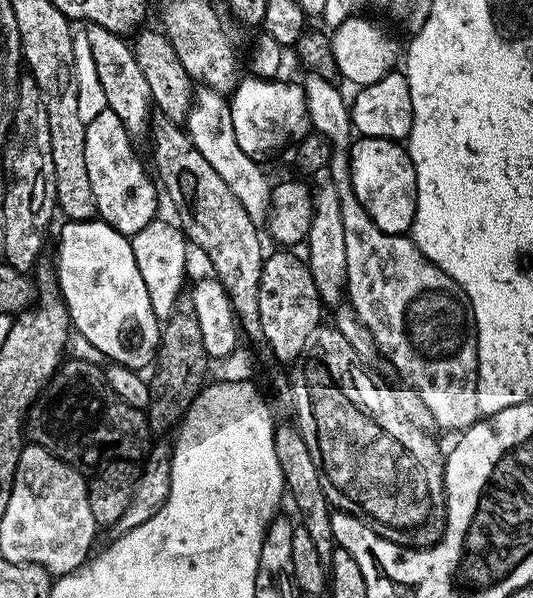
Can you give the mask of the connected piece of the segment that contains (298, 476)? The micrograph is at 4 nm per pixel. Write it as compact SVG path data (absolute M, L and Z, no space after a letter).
M295 423L276 424L274 438L274 454L278 454L278 466L282 466L284 475L284 486L287 495L292 496L296 508L300 511L299 523L314 538L314 547L322 557L324 565L332 563L332 549L334 541L332 538L332 513L326 494L322 494L322 482L318 482L318 466L314 466L314 458L310 458L310 446L302 438L299 427Z

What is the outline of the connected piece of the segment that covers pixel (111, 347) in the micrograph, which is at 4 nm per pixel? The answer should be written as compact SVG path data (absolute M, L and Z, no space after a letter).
M99 218L68 220L56 240L54 267L71 327L96 346L105 361L135 370L155 361L162 321L150 306L150 294L146 294L138 262L134 262L129 237Z

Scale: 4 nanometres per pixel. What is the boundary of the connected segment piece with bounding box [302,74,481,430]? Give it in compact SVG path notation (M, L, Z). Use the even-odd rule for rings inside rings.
M305 75L302 85L311 127L332 144L332 158L326 168L332 176L331 183L338 190L342 206L342 227L346 234L346 296L357 318L364 323L372 336L375 351L381 352L392 363L392 368L405 380L407 387L422 398L426 410L430 410L433 421L444 428L463 430L475 424L481 415L478 410L476 394L476 375L478 374L478 346L476 345L476 323L472 317L472 306L468 296L434 262L430 262L418 250L418 246L407 235L386 234L374 226L364 205L352 193L352 175L348 169L348 153L354 139L352 113L349 101L335 87L333 81Z

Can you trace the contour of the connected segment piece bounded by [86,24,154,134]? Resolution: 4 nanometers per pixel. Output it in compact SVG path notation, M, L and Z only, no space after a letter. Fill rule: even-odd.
M88 24L86 31L90 38L90 54L94 54L94 67L98 70L102 90L106 90L107 107L114 110L114 114L118 114L118 118L122 118L124 129L130 134L147 133L154 105L150 88L146 84L146 77L135 60L133 45L121 33L111 32L97 24Z

